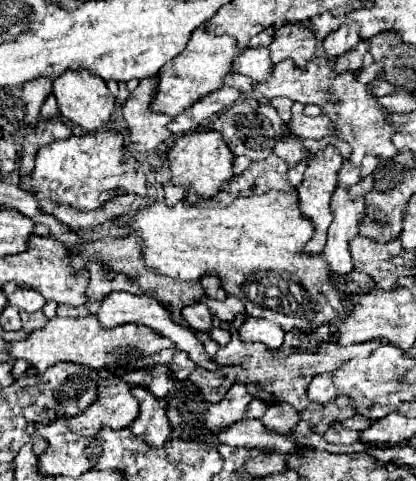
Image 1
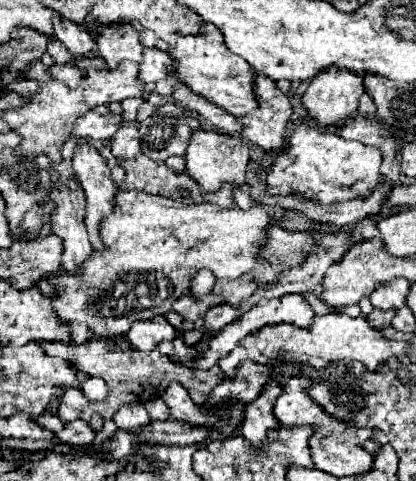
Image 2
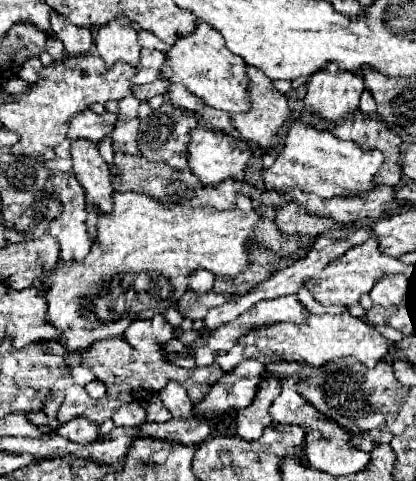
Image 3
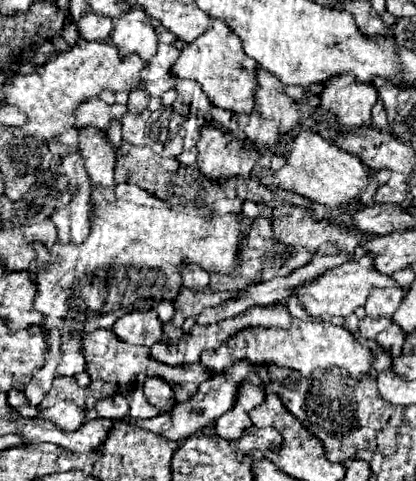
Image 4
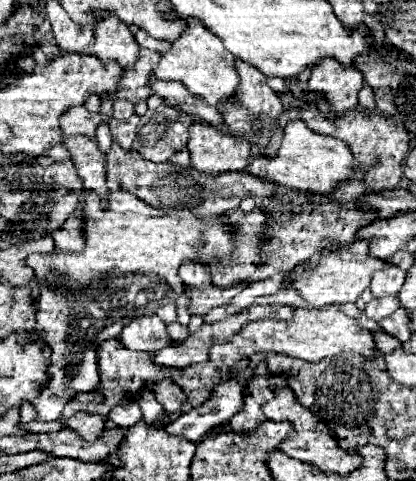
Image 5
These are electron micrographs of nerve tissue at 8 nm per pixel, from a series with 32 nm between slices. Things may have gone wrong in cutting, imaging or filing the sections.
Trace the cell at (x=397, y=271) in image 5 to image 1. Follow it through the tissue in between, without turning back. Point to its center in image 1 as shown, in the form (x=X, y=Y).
(x=28, y=301)

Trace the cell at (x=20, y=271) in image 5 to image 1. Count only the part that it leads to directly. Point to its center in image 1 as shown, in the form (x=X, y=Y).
(x=383, y=263)

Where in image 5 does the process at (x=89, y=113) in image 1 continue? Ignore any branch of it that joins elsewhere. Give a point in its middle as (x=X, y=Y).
(x=340, y=86)

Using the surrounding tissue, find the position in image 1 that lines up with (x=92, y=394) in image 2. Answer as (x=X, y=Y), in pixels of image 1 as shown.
(x=323, y=394)

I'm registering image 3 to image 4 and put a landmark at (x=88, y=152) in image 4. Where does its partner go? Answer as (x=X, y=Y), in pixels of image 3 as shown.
(x=80, y=163)

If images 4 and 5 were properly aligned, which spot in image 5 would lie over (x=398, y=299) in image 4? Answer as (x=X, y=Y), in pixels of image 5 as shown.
(x=403, y=281)

